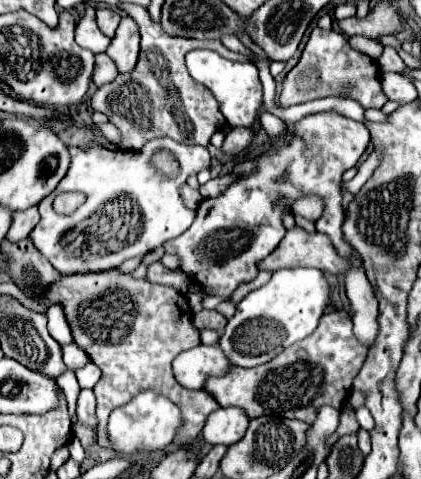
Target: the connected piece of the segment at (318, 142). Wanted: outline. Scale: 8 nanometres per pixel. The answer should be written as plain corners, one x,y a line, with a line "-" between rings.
318,112
310,114
294,124
294,128
286,130
286,144
282,144
274,152
264,152
254,160
244,160
238,162
232,170
232,174
238,178
232,182
226,192
222,192
216,198
202,200
198,206
198,216
192,222
192,226
180,234
178,238
170,240
164,244
168,254
178,254
182,260
180,270
184,270
192,282
200,284
206,288
210,294
218,296
230,296
242,282
252,280
256,274
252,270
256,268
256,262
266,258
284,238
284,224
282,224
282,214
286,214
296,198
302,198
306,194
316,194
324,200
324,212
316,220
316,230
326,234
336,248
338,256
342,258
352,258
354,248
346,244
342,236
342,222
344,222
344,208
342,208
342,174
348,168
354,168
364,150
370,144
370,132
362,122
348,120
336,112

